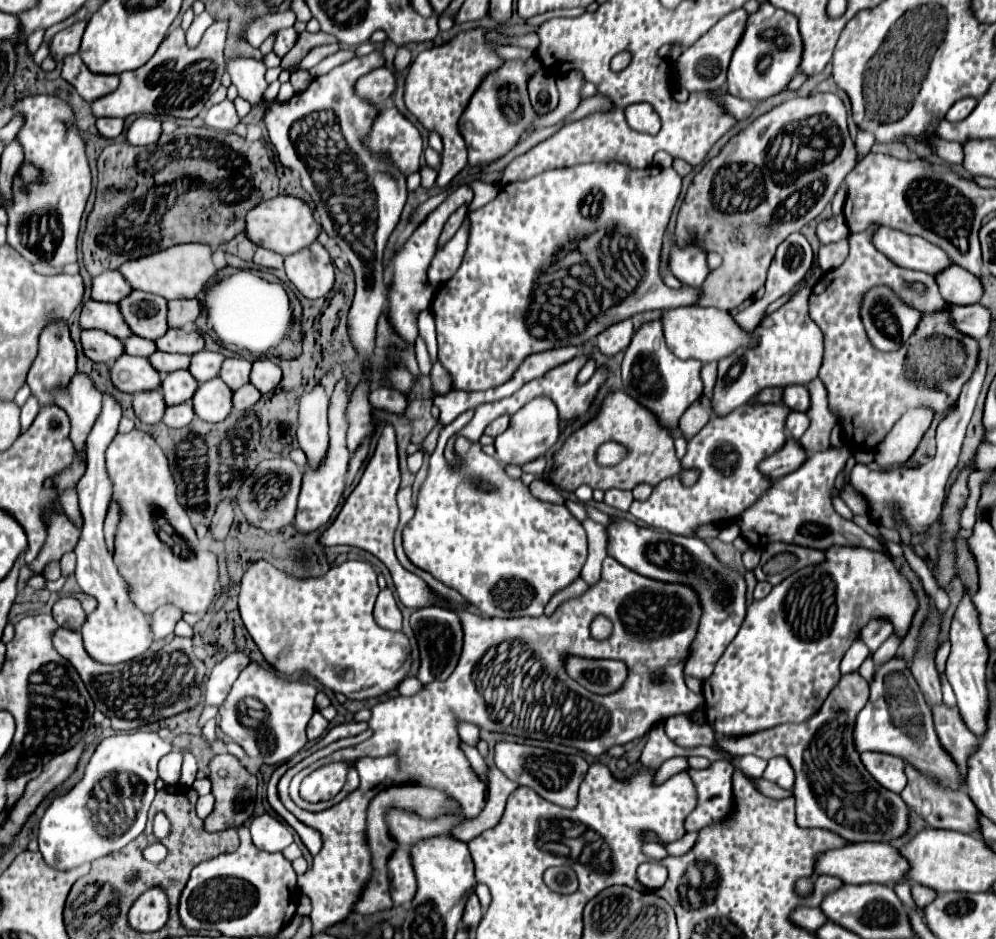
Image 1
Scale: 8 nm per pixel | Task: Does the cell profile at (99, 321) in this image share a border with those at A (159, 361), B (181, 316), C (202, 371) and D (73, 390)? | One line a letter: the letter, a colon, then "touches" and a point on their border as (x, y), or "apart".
A: apart
B: apart
C: apart
D: apart

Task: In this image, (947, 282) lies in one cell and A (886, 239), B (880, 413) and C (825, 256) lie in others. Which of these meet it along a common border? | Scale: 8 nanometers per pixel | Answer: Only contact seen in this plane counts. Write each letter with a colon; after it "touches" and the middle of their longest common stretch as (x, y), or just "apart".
A: touches (943, 269)
B: touches (939, 291)
C: apart

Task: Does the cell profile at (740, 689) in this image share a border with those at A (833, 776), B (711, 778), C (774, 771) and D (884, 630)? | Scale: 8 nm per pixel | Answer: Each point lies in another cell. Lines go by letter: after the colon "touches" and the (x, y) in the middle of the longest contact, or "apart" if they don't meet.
A: touches (783, 723)
B: apart
C: apart
D: touches (877, 618)

